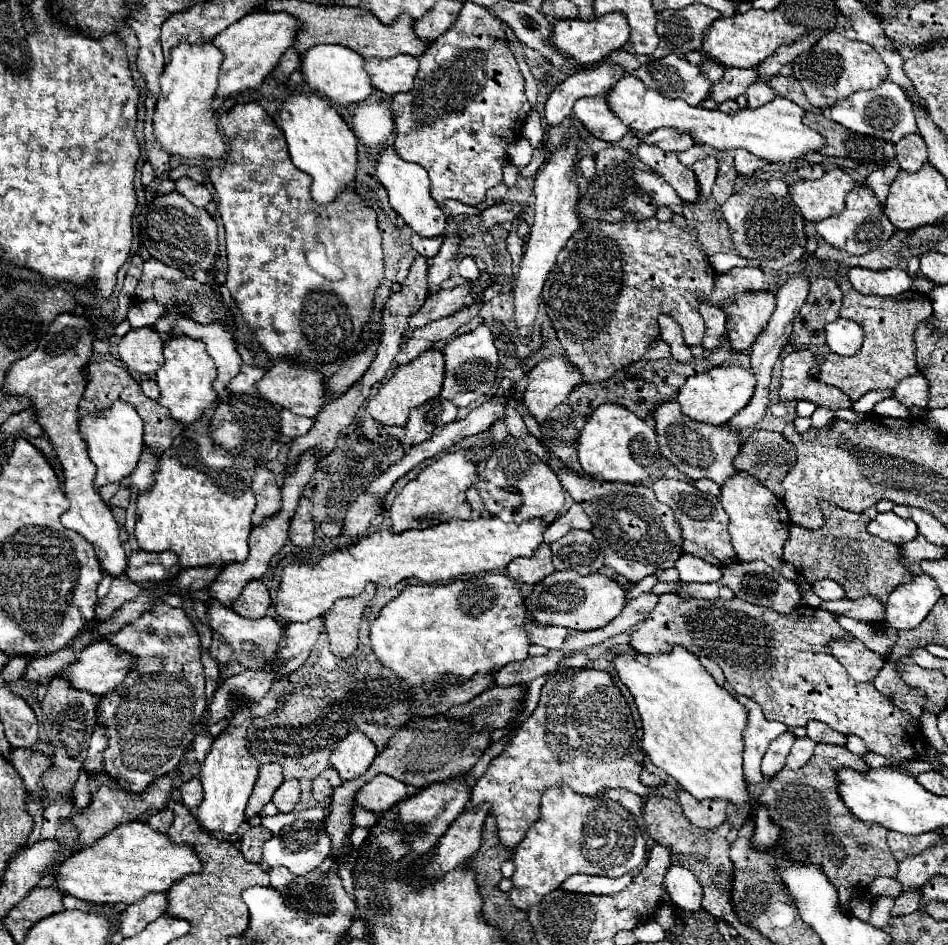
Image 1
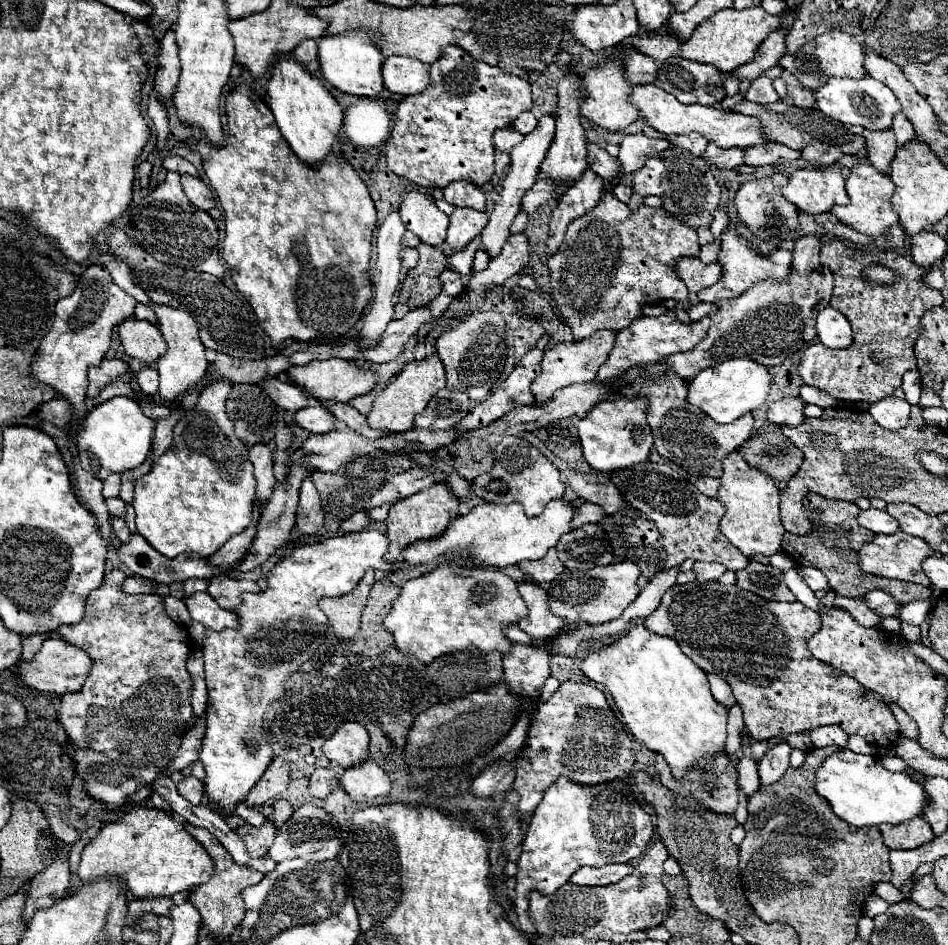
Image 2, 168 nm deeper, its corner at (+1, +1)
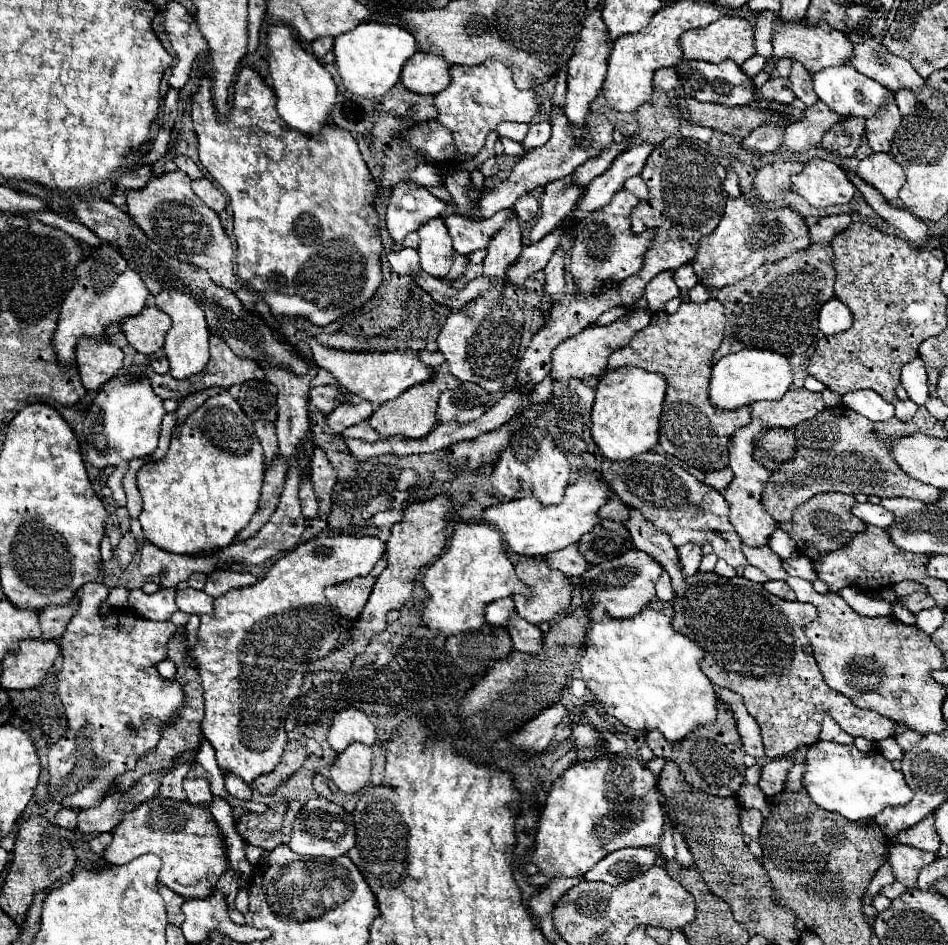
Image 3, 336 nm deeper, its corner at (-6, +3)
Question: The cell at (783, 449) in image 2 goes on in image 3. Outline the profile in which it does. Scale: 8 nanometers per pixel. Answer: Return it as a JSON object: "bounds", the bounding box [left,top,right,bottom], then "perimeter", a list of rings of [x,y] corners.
{"bounds":[754,427,796,471],"perimeter":[[[782,427],[768,429],[754,447],[754,459],[770,471],[780,469],[780,465],[790,461],[794,453],[796,453],[794,429],[782,429]]]}

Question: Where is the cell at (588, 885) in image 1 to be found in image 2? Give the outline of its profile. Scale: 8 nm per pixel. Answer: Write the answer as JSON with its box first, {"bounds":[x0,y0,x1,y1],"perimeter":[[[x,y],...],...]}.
{"bounds":[571,863,635,885],"perimeter":[[[617,863],[617,865],[603,865],[603,867],[581,867],[573,873],[571,883],[575,885],[611,885],[621,881],[623,877],[631,875],[635,867],[631,863]]]}

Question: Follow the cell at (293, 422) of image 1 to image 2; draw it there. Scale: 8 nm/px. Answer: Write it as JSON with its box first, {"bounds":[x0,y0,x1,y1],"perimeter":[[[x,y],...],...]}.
{"bounds":[295,405,335,433],"perimeter":[[[313,405],[313,407],[305,407],[301,411],[295,413],[295,423],[301,425],[303,429],[311,431],[311,433],[325,433],[325,431],[333,431],[335,429],[335,417],[321,405]]]}

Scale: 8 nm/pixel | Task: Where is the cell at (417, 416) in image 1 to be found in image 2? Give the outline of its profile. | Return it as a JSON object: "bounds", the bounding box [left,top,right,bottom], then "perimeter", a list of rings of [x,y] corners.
{"bounds":[415,389,471,429],"perimeter":[[[441,389],[425,407],[423,413],[415,417],[415,427],[421,429],[451,429],[459,419],[471,411],[471,399],[461,391]]]}

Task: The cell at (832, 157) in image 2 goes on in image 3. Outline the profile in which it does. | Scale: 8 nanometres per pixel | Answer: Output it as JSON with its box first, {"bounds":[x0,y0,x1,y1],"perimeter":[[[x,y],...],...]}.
{"bounds":[822,117,864,157],"perimeter":[[[848,117],[828,129],[822,137],[822,149],[836,155],[836,157],[852,157],[856,147],[862,143],[864,133],[864,119],[862,117]]]}

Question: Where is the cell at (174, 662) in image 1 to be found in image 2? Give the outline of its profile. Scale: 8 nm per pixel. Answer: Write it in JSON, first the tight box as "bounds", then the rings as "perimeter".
{"bounds":[55,569,275,873],"perimeter":[[[119,569],[109,571],[101,587],[87,595],[83,619],[77,625],[57,629],[65,643],[81,647],[93,661],[81,691],[63,693],[55,705],[57,719],[67,733],[67,743],[81,751],[71,753],[69,759],[75,765],[75,773],[83,779],[83,791],[95,801],[121,807],[127,795],[153,783],[153,793],[167,799],[175,815],[213,833],[239,865],[269,873],[275,869],[271,857],[249,857],[243,839],[219,813],[211,811],[205,803],[187,803],[177,793],[175,783],[159,773],[177,753],[175,749],[179,749],[193,719],[189,703],[191,677],[185,669],[191,637],[183,625],[169,619],[159,595],[125,595],[121,591],[125,577]]]}

